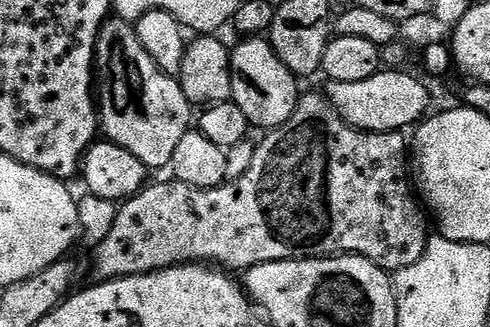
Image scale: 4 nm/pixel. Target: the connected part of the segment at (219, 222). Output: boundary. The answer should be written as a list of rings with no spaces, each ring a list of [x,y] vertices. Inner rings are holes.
[[[301,94],[296,103],[290,121],[286,121],[278,128],[269,130],[264,140],[256,143],[254,161],[242,177],[225,181],[221,187],[198,189],[179,181],[172,183],[156,183],[145,186],[143,191],[137,193],[132,199],[123,200],[119,204],[114,225],[106,241],[95,244],[92,263],[100,267],[101,280],[121,279],[127,275],[145,275],[162,269],[180,267],[184,263],[203,263],[205,265],[219,265],[232,273],[243,273],[254,265],[262,265],[270,261],[286,261],[287,259],[326,259],[329,255],[361,255],[374,265],[383,267],[389,273],[401,271],[404,267],[414,265],[426,253],[430,232],[428,232],[429,216],[425,208],[418,202],[414,194],[414,183],[410,178],[410,143],[403,134],[394,131],[359,131],[351,125],[334,109],[327,94],[308,95]]]

